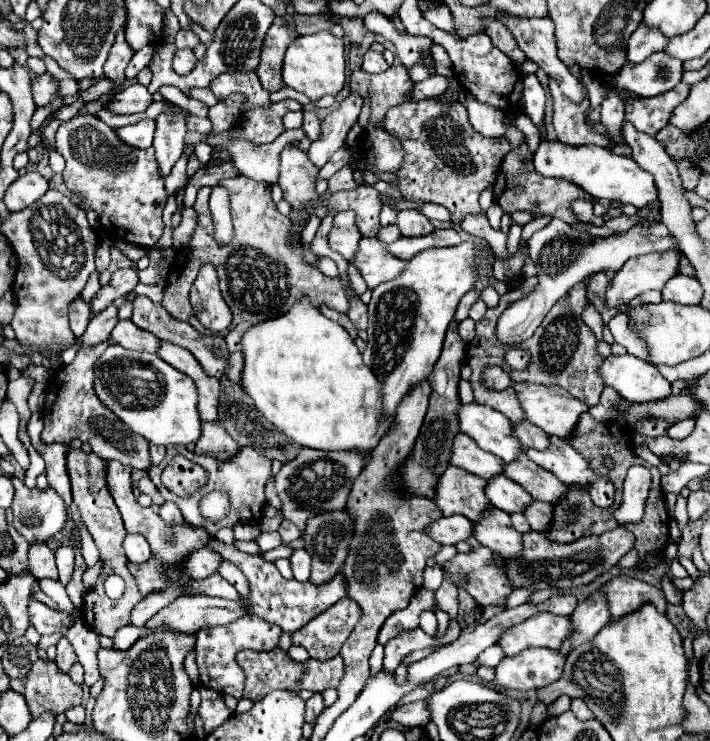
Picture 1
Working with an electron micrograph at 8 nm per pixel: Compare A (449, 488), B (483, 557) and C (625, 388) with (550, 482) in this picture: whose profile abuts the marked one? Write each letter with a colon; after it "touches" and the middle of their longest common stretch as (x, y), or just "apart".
A: apart
B: apart
C: apart

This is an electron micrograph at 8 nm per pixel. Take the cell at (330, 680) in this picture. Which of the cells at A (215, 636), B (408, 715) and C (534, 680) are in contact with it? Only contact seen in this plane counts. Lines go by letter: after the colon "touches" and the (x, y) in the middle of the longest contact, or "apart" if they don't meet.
A: touches (241, 667)
B: apart
C: apart

